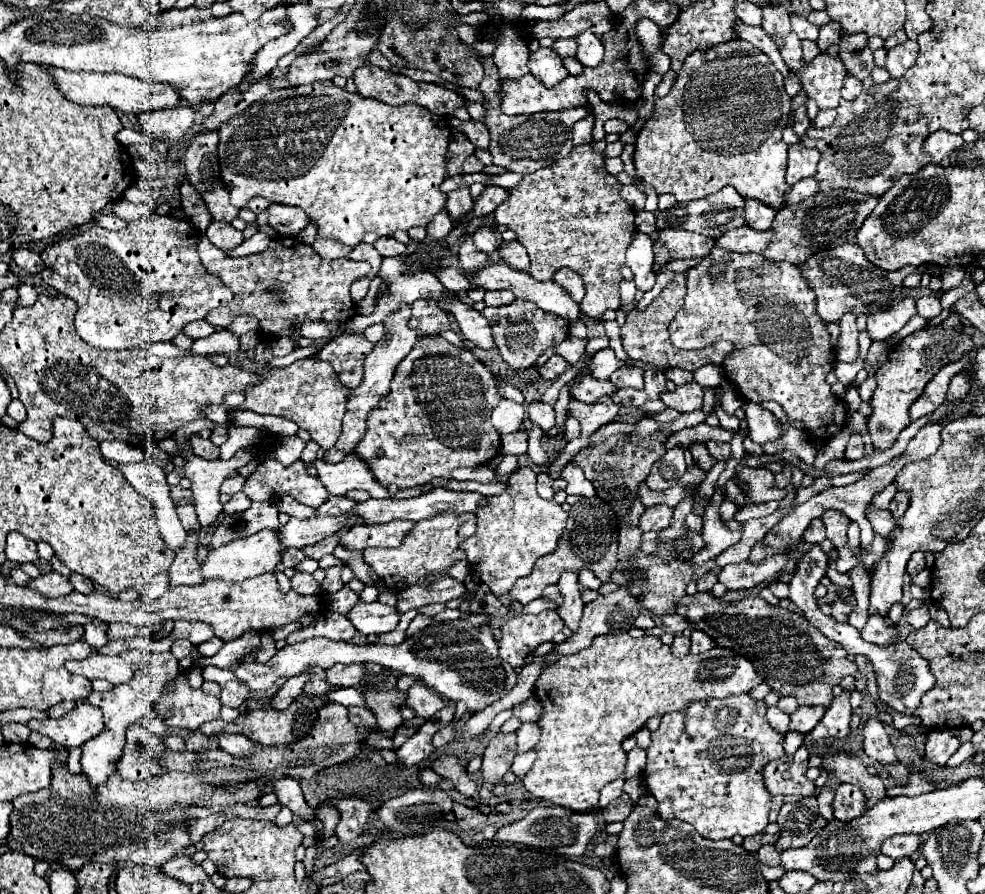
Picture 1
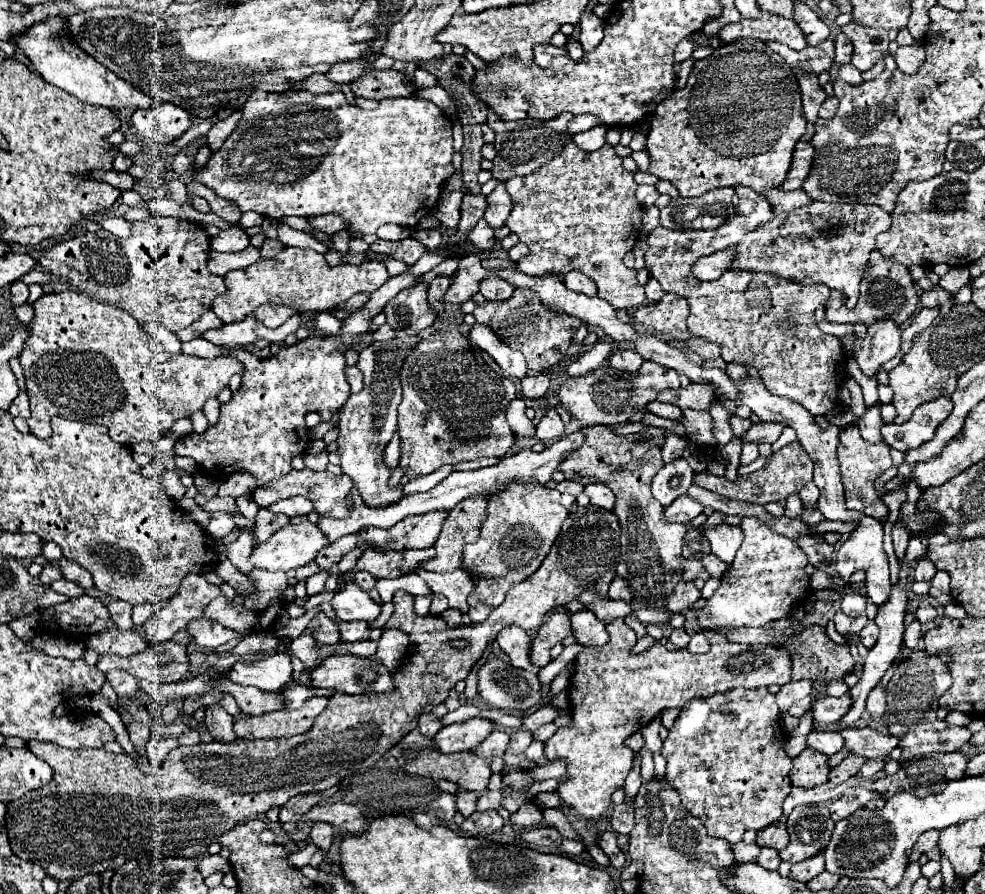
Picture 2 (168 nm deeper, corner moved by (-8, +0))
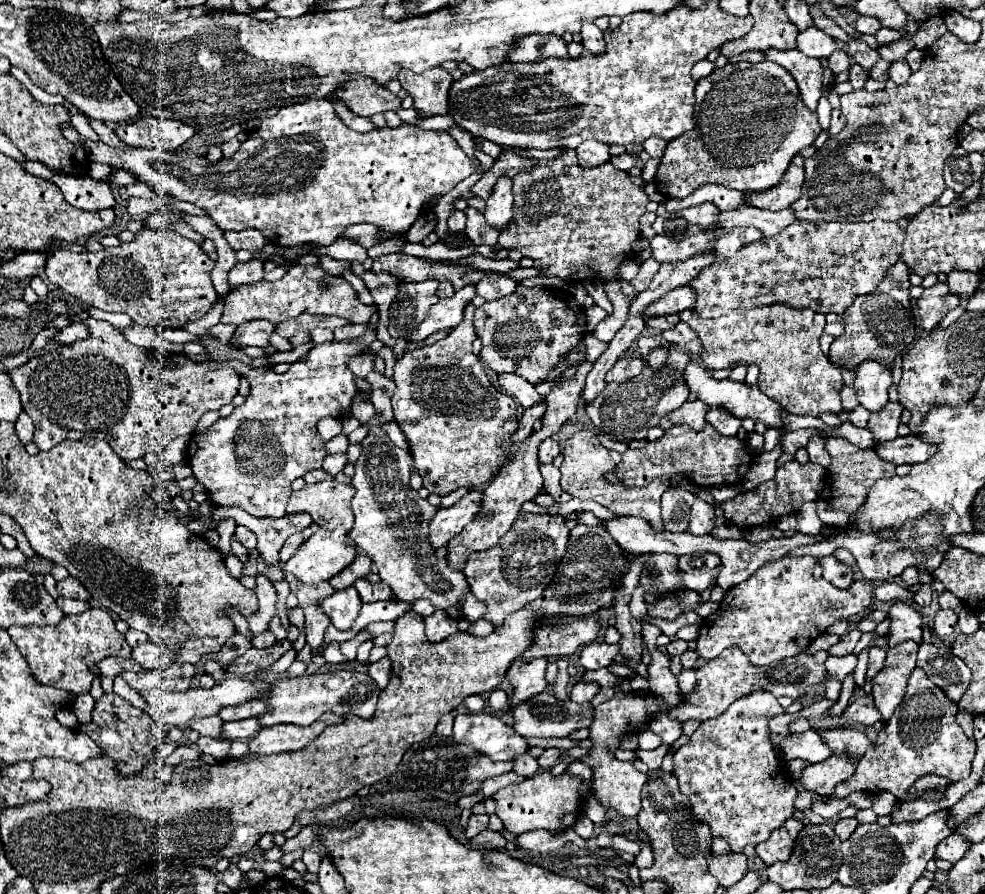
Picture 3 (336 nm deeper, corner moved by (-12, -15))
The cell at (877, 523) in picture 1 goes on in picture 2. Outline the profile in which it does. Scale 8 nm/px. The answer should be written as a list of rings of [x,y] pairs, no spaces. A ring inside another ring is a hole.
[[[850,425],[844,427],[840,433],[840,445],[838,445],[838,461],[840,461],[840,473],[842,473],[842,483],[844,483],[844,491],[846,491],[846,507],[848,509],[856,509],[864,515],[870,515],[878,521],[884,521],[888,515],[886,505],[882,503],[882,499],[878,497],[876,489],[874,489],[874,481],[892,465],[890,459],[890,447],[880,441],[876,445],[864,441],[860,437],[860,431]]]

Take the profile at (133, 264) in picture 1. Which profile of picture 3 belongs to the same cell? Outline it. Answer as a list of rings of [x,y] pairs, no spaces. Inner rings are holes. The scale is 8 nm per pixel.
[[[140,230],[132,242],[104,248],[96,254],[56,250],[48,260],[46,276],[70,296],[106,312],[124,312],[140,326],[184,328],[186,322],[202,318],[216,302],[210,272],[214,260],[191,239],[168,230]]]

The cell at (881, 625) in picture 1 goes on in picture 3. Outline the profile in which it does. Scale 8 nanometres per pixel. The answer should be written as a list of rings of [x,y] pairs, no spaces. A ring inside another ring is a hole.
[[[870,648],[870,666],[868,666],[868,672],[866,672],[866,678],[872,680],[876,676],[876,672],[880,672],[880,664],[884,664],[884,656],[886,656],[886,650],[882,648]]]

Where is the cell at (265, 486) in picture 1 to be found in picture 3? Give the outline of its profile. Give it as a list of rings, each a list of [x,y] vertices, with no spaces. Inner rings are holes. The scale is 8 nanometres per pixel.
[[[334,478],[318,484],[306,484],[302,490],[294,492],[288,500],[288,514],[308,512],[320,528],[352,528],[354,516],[350,500],[356,494],[354,486],[340,484]]]

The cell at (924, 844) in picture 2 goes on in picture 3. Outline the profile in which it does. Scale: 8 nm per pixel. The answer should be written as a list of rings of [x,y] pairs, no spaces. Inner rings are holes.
[[[954,832],[952,836],[948,836],[948,840],[944,840],[944,844],[940,844],[940,848],[936,848],[936,856],[956,864],[960,858],[964,858],[966,850],[968,850],[968,840],[964,840],[964,836],[960,836],[958,832]]]

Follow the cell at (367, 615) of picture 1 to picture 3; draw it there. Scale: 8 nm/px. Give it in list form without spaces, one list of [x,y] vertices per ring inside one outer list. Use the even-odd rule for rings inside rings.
[[[354,586],[346,590],[338,590],[332,596],[320,600],[320,610],[330,618],[330,622],[338,630],[348,630],[352,626],[352,622],[360,614],[360,606],[362,606],[362,600]]]

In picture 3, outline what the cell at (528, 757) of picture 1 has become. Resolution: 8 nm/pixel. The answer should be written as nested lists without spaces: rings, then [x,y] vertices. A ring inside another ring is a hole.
[[[558,748],[544,750],[544,754],[538,758],[540,768],[552,768],[552,766],[556,766],[558,760],[560,760],[560,756],[562,756],[562,750],[558,750]]]

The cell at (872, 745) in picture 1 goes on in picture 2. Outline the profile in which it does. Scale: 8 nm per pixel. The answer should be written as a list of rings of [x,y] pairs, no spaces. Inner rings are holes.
[[[874,687],[866,699],[866,709],[872,715],[872,721],[880,721],[886,713],[886,693],[884,687]]]

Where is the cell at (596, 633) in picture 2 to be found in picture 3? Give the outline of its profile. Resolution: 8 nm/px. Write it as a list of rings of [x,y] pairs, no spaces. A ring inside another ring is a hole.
[[[592,642],[588,646],[584,646],[584,650],[580,652],[580,662],[586,670],[600,670],[600,668],[608,668],[616,654],[620,652],[618,644],[606,644],[606,642]]]

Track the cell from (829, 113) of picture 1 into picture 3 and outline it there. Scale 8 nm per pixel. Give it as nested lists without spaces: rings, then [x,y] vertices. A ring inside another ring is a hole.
[[[832,110],[832,124],[830,124],[828,134],[830,134],[830,136],[836,136],[836,134],[838,134],[838,132],[844,128],[844,124],[846,124],[844,114],[842,114],[840,110]]]

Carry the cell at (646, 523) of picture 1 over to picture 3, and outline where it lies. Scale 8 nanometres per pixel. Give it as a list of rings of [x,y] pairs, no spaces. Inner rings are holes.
[[[696,498],[696,502],[692,504],[692,514],[690,514],[690,532],[692,534],[710,534],[714,524],[716,524],[714,504]]]

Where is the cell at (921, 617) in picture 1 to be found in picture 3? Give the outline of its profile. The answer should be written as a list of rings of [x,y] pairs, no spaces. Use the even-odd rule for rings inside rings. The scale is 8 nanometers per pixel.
[[[940,610],[936,616],[934,616],[934,626],[932,630],[936,632],[936,636],[944,638],[944,636],[950,636],[954,632],[954,626],[958,624],[958,614],[954,610]]]

